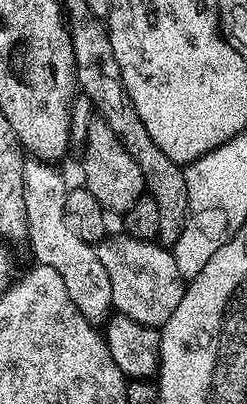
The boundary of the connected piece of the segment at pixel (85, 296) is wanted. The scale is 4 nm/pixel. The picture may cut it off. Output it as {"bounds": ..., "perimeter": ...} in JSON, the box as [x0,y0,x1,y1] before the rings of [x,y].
{"bounds":[25,159,113,327],"perimeter":[[[38,159],[25,160],[25,215],[27,216],[27,241],[31,245],[31,253],[36,258],[38,264],[45,267],[53,267],[61,279],[65,279],[65,291],[69,291],[69,299],[77,306],[77,311],[89,319],[89,323],[96,327],[102,326],[107,318],[112,316],[113,290],[109,288],[109,275],[105,267],[101,264],[101,259],[97,259],[95,245],[90,241],[81,239],[77,235],[74,224],[69,220],[67,208],[68,182],[63,182],[63,177],[58,173],[54,164]]]}

